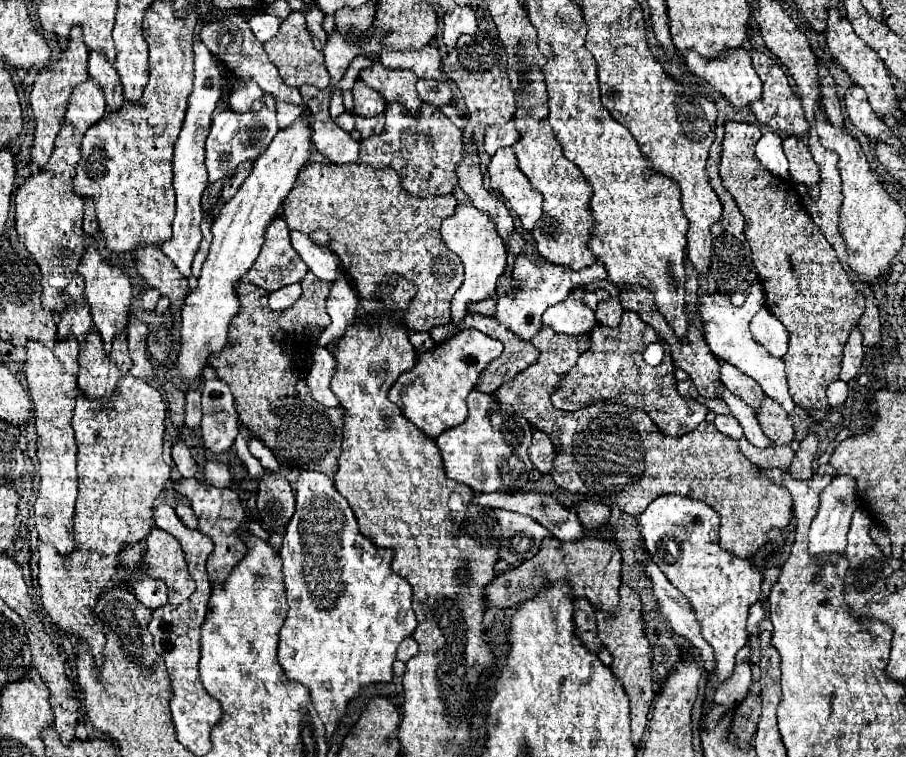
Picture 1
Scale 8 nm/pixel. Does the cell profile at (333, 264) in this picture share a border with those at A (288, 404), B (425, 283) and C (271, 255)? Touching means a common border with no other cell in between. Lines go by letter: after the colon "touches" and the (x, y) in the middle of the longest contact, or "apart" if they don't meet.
A: touches (319, 278)
B: touches (337, 255)
C: touches (297, 253)

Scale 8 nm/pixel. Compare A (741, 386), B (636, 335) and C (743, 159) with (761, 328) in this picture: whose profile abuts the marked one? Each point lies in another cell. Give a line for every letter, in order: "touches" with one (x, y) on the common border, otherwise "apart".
A: apart
B: apart
C: touches (782, 324)

